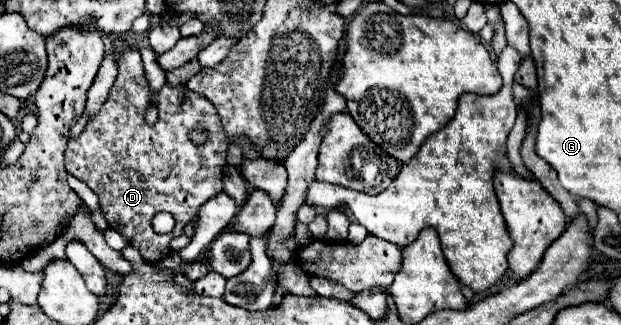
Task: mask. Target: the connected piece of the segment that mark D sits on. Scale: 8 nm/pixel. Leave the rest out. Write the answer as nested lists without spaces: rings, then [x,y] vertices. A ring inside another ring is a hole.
[[[125,48],[117,58],[117,66],[119,74],[107,102],[81,136],[69,140],[65,166],[69,174],[83,180],[99,196],[109,228],[129,238],[145,260],[159,262],[171,252],[169,244],[175,234],[157,234],[151,226],[153,216],[161,210],[171,212],[177,222],[173,232],[183,232],[183,226],[197,214],[199,206],[223,192],[227,136],[215,106],[189,88],[165,84],[153,96],[139,50]],[[149,102],[159,106],[159,122],[155,126],[145,124],[143,114]],[[195,128],[207,130],[207,142],[201,146],[189,138]]]

